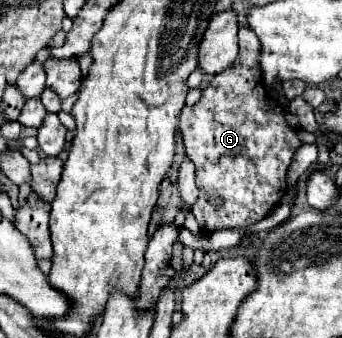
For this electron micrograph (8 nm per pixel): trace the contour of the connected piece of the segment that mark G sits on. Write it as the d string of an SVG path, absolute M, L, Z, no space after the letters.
M239 26L239 54L233 66L213 76L197 104L181 110L185 154L195 164L199 186L199 198L191 212L207 232L243 228L263 220L285 196L285 174L301 146L297 132L285 122L281 104L269 100L257 60L257 36L247 26Z

